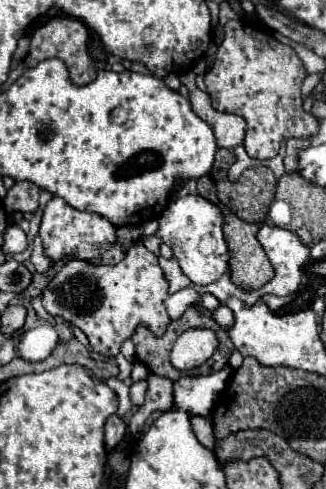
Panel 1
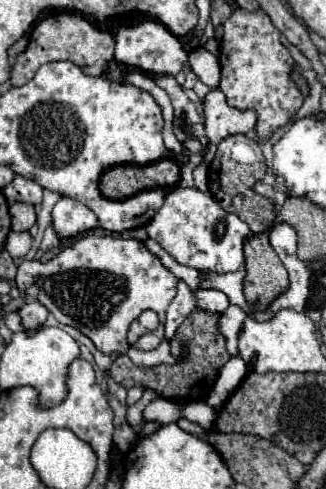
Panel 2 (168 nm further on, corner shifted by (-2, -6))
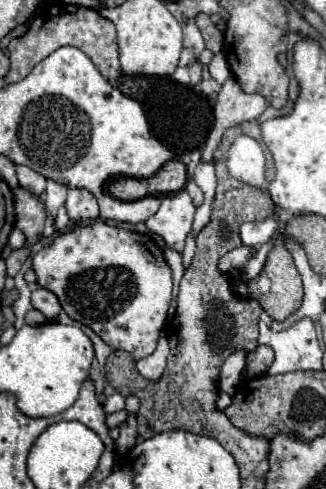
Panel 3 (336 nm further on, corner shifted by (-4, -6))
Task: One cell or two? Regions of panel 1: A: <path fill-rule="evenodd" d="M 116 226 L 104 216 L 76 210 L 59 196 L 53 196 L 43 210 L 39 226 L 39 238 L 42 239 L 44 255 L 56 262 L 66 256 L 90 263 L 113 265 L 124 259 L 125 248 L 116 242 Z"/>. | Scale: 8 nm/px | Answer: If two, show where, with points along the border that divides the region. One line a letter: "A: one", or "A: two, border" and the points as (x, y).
A: one

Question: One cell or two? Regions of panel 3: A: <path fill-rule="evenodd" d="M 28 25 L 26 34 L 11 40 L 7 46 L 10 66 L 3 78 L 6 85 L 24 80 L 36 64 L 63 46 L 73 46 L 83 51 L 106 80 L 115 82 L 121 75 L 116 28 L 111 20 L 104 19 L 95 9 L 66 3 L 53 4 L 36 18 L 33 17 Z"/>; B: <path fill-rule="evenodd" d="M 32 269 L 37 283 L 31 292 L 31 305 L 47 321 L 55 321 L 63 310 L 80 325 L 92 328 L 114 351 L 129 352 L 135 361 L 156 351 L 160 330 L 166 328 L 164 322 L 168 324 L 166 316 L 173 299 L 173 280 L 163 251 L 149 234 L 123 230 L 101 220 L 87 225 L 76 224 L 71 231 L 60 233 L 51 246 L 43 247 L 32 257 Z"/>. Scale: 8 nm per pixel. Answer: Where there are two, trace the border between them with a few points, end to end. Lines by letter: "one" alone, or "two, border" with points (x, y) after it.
A: one
B: two, border (36, 286), (48, 289), (55, 296), (62, 309)

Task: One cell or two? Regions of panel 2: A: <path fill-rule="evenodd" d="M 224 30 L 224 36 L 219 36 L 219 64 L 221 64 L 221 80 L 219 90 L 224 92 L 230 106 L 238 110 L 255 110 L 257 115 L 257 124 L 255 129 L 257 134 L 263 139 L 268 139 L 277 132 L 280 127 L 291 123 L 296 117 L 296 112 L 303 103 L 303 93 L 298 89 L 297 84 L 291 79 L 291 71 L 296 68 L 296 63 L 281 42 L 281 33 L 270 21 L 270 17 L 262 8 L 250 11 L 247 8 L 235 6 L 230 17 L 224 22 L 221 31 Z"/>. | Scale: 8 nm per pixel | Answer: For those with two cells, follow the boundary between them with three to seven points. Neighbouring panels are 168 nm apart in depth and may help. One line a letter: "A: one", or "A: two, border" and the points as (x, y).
A: one

